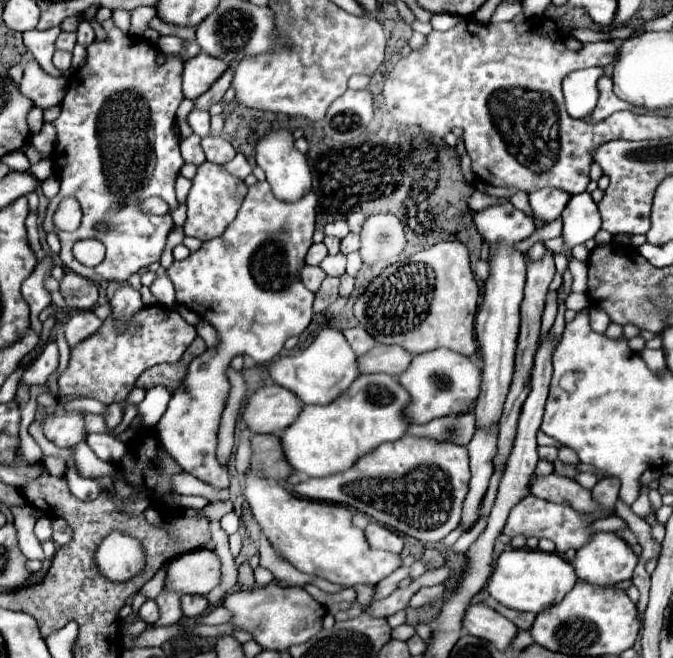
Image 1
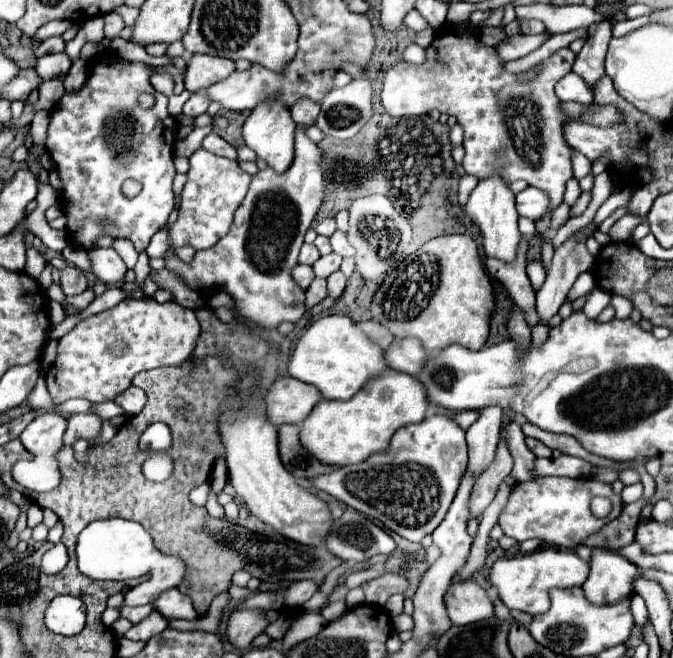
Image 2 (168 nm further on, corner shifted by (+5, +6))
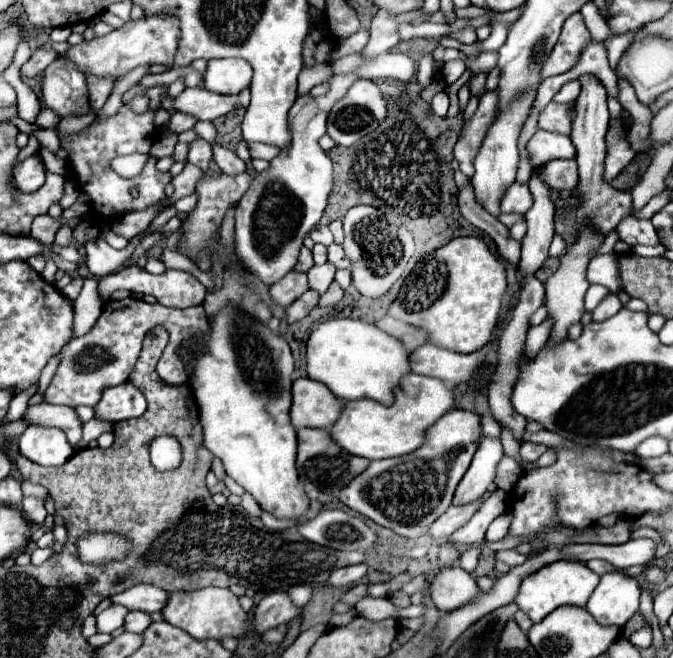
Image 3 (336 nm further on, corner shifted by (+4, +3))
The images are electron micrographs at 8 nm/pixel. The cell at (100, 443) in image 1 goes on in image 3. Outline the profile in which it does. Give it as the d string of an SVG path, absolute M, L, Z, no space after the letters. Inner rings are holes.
M40 403L34 407L28 407L24 419L34 425L46 425L46 427L58 427L66 433L72 447L76 447L82 439L82 421L78 413L70 407L58 407Z

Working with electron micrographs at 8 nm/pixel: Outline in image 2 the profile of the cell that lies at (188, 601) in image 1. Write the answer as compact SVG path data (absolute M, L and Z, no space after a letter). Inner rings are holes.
M169 588L153 600L153 610L163 614L165 618L185 618L185 620L197 620L199 614L195 612L189 596L181 594L177 588Z

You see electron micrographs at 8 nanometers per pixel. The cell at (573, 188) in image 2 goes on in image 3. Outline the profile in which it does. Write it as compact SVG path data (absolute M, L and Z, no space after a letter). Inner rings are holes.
M556 159L546 163L546 167L542 169L542 177L552 189L574 189L578 183L578 165L576 161Z

